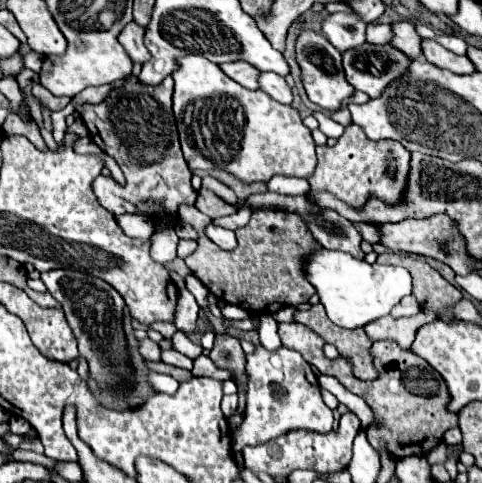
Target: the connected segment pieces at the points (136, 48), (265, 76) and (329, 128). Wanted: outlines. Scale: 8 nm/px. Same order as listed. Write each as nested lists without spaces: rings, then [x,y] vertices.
[[[130,21],[122,33],[120,33],[120,43],[126,49],[126,53],[130,55],[130,59],[134,63],[146,63],[148,61],[148,49],[144,47],[144,27],[140,27],[138,23]]]
[[[262,73],[260,75],[260,89],[268,95],[272,95],[276,101],[290,105],[292,103],[292,89],[290,85],[284,81],[284,77],[276,75],[276,73]]]
[[[314,113],[314,117],[316,117],[319,123],[319,129],[326,135],[326,137],[334,137],[334,139],[338,139],[340,135],[342,135],[342,131],[344,131],[344,127],[342,125],[338,125],[336,121],[332,121],[330,117],[326,117],[324,113]]]

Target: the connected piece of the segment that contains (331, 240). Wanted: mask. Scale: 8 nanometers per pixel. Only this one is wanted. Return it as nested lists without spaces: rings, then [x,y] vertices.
[[[278,193],[252,195],[252,197],[246,199],[246,203],[252,205],[252,207],[270,207],[270,205],[274,205],[276,209],[298,213],[298,215],[304,219],[304,223],[306,223],[306,227],[308,227],[308,231],[310,231],[310,235],[312,235],[322,247],[340,249],[340,251],[346,251],[346,253],[354,255],[356,259],[364,259],[364,251],[360,249],[360,243],[362,243],[360,233],[356,231],[356,227],[354,227],[348,219],[344,219],[342,215],[338,215],[338,213],[332,211],[332,209],[322,209],[322,207],[310,203],[306,197],[288,197],[288,195],[278,195]]]

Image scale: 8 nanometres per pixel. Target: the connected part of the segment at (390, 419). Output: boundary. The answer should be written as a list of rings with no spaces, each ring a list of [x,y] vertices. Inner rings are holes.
[[[280,323],[278,333],[280,333],[284,347],[302,353],[302,357],[310,365],[314,365],[324,375],[336,377],[348,391],[362,397],[372,407],[376,419],[380,421],[380,427],[366,429],[366,435],[368,435],[368,443],[378,453],[388,451],[394,459],[402,459],[408,455],[424,457],[432,447],[442,443],[442,435],[450,427],[458,425],[458,415],[452,415],[446,411],[448,387],[444,379],[440,379],[440,375],[424,359],[420,359],[412,351],[400,349],[398,343],[376,341],[372,345],[372,357],[374,357],[380,377],[372,383],[364,383],[352,375],[352,367],[346,359],[338,357],[334,361],[328,361],[322,353],[324,340],[320,339],[318,335],[312,335],[308,327],[300,323]]]

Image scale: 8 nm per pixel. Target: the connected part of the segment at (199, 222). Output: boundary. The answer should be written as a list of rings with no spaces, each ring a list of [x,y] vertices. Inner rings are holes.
[[[180,205],[178,217],[180,217],[180,221],[196,227],[196,231],[204,231],[204,213],[200,213],[194,205]]]

